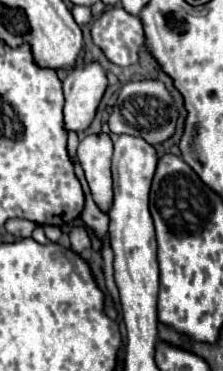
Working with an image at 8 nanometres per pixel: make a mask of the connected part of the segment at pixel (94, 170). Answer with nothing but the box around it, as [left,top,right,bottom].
[77,133,113,213]

